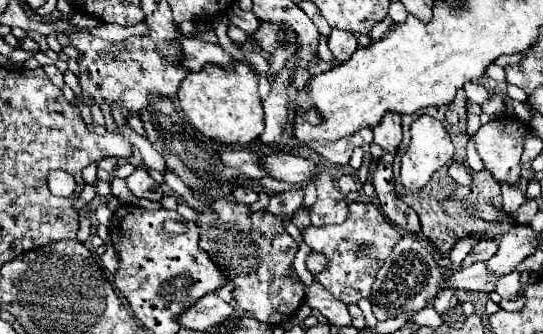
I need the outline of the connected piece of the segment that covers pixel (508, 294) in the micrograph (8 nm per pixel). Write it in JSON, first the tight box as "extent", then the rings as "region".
{"extent":[497,272,520,298],"region":[[[513,272],[505,278],[501,278],[497,282],[497,292],[503,296],[503,298],[515,298],[515,294],[520,290],[520,274],[518,272]]]}

